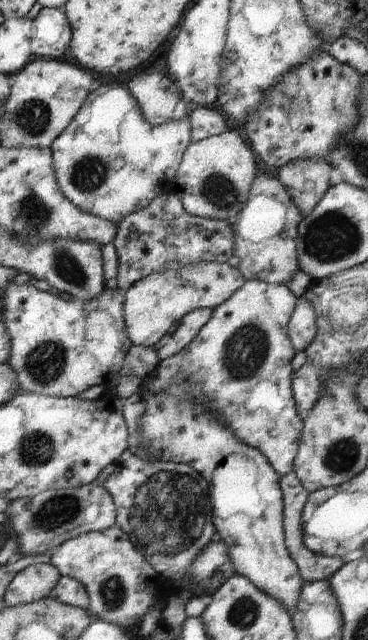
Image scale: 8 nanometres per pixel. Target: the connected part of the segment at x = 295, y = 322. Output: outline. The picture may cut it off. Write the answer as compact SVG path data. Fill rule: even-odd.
M304 296L298 298L296 307L288 322L288 337L295 351L305 351L316 337L316 315L312 305Z

